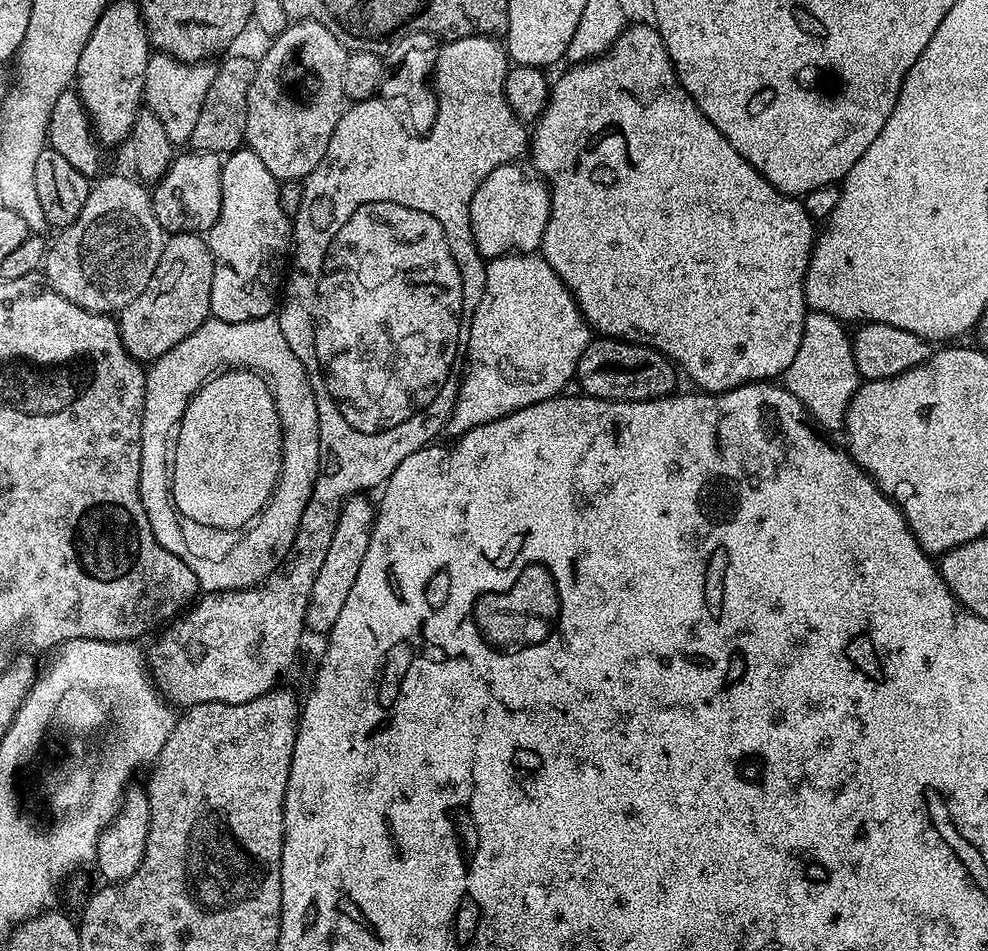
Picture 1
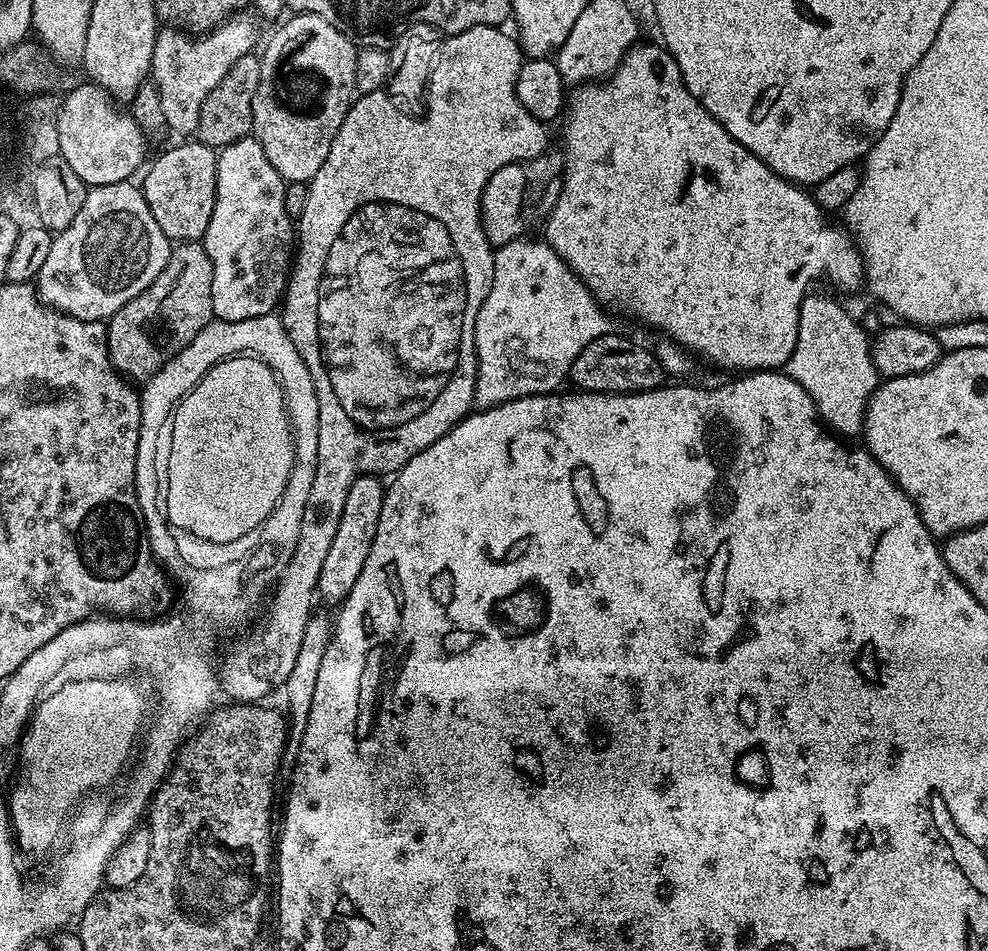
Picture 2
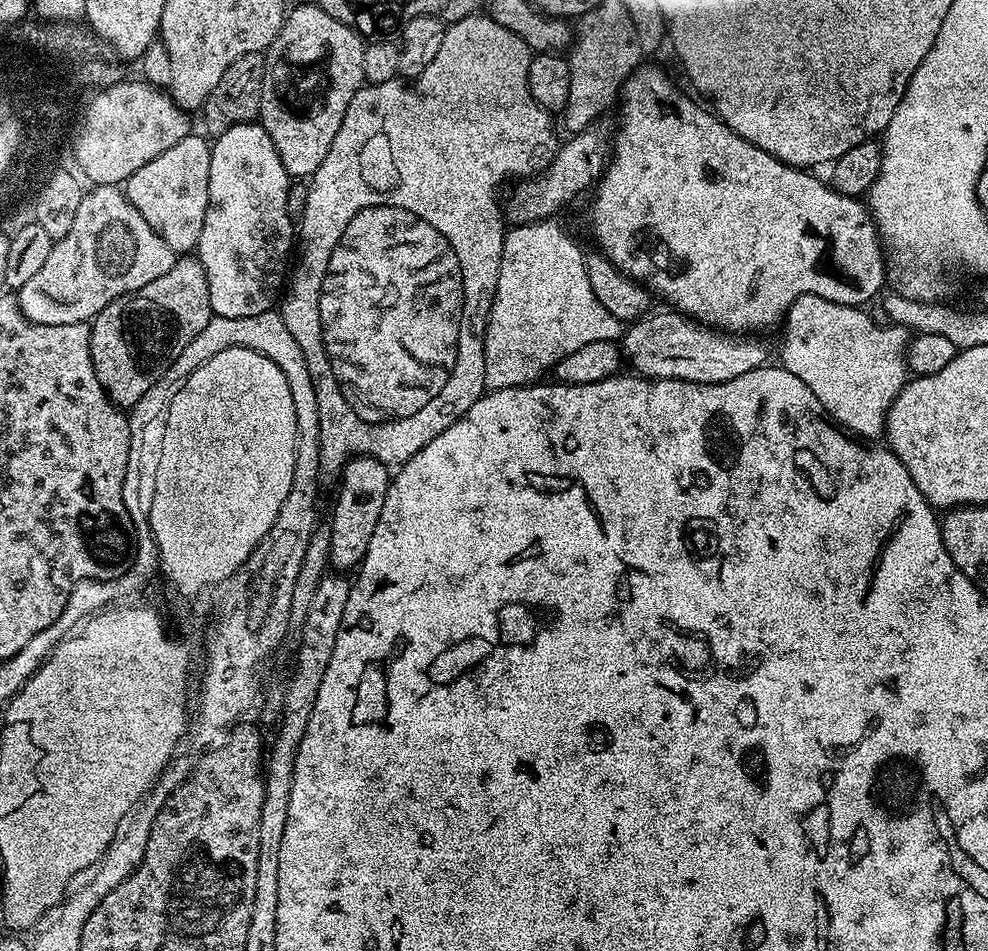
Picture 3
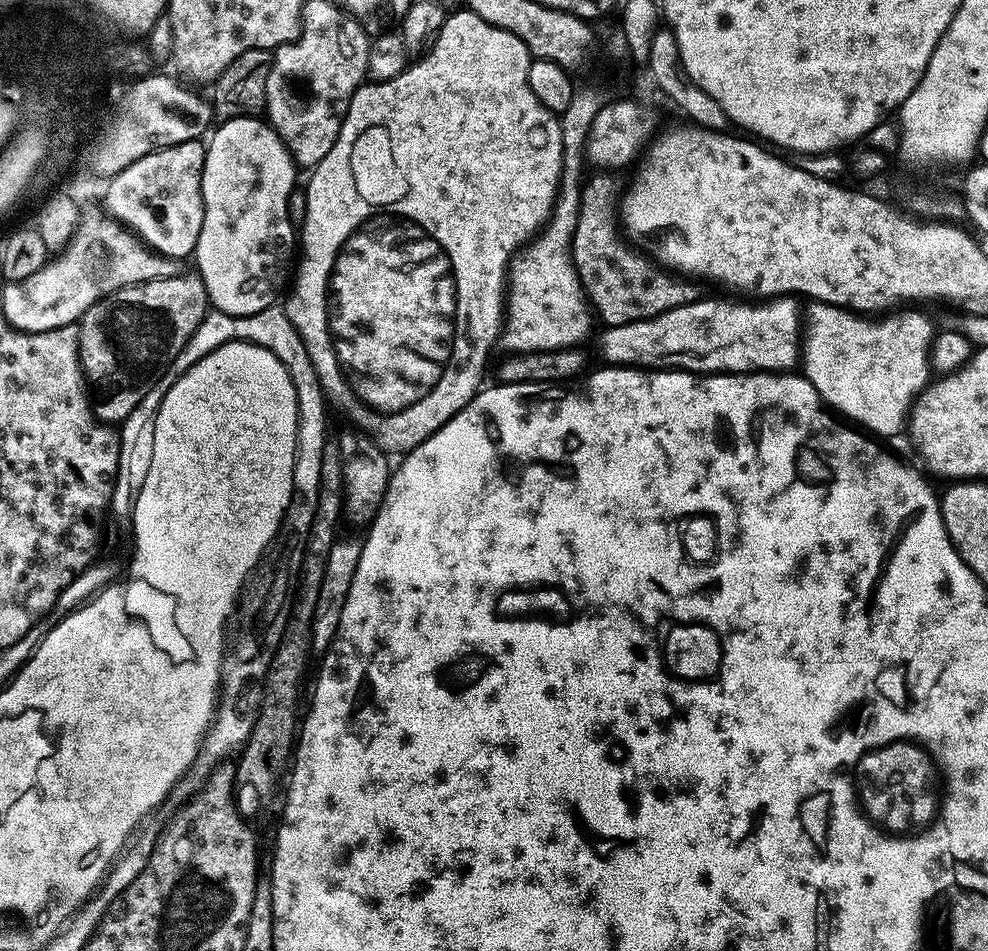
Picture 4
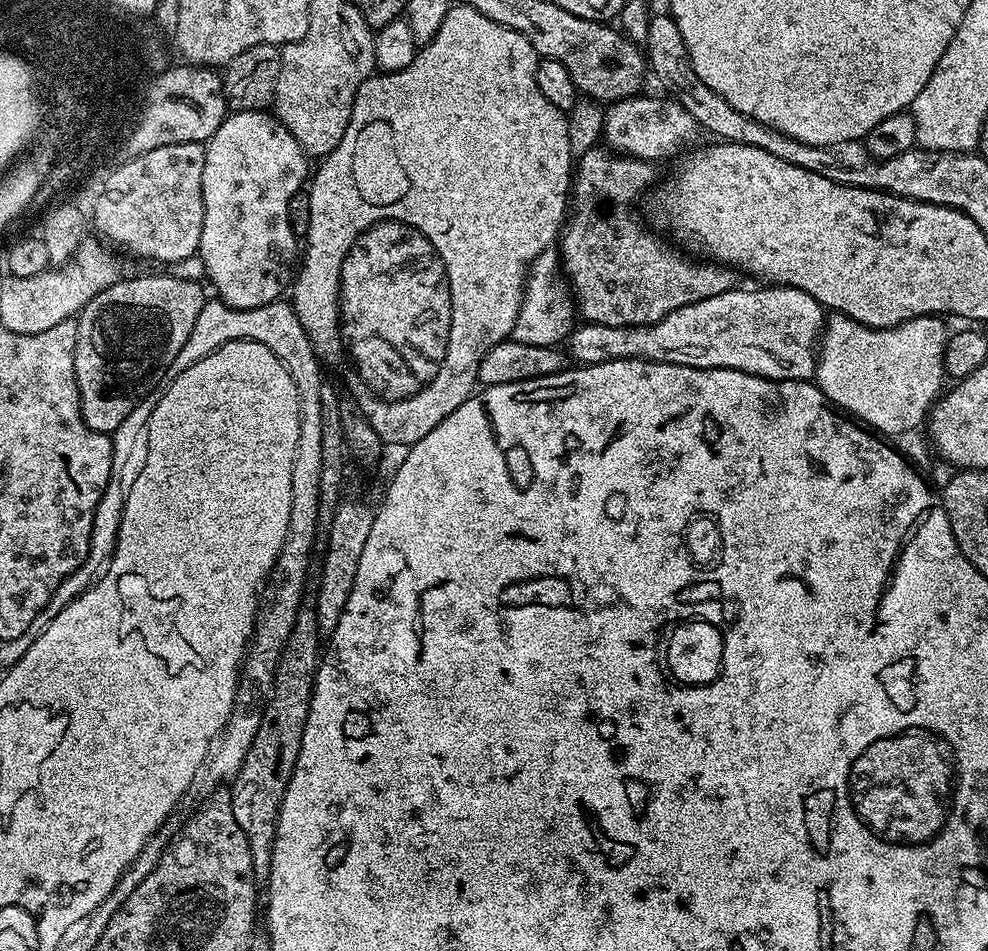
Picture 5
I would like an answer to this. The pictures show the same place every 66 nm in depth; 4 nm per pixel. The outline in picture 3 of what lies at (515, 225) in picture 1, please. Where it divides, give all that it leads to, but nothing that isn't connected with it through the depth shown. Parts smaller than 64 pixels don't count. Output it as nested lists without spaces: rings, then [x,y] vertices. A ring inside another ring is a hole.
[[[604,118],[599,119],[597,122],[589,125],[588,128],[575,133],[571,137],[570,140],[572,141],[569,144],[561,143],[556,149],[556,157],[554,157],[552,163],[543,172],[535,176],[517,179],[511,185],[511,188],[513,187],[512,193],[509,194],[508,201],[505,199],[502,204],[502,212],[509,225],[533,224],[539,220],[547,220],[555,217],[557,214],[560,214],[556,212],[562,211],[579,192],[586,191],[585,193],[587,193],[595,185],[596,181],[603,175],[604,169],[610,159],[610,145],[614,139],[613,125],[608,125],[606,120]]]

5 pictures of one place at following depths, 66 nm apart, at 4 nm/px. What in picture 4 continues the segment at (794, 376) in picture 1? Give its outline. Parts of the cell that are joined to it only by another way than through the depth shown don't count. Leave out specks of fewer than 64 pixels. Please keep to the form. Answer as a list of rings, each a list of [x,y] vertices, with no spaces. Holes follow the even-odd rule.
[[[811,301],[809,305],[808,308],[805,307],[802,316],[804,329],[800,366],[803,375],[818,390],[824,403],[851,423],[880,438],[894,436],[899,430],[901,432],[913,401],[930,380],[928,352],[936,333],[935,326],[933,327],[929,318],[918,310],[904,310],[892,316],[871,318],[851,309],[820,301]]]

